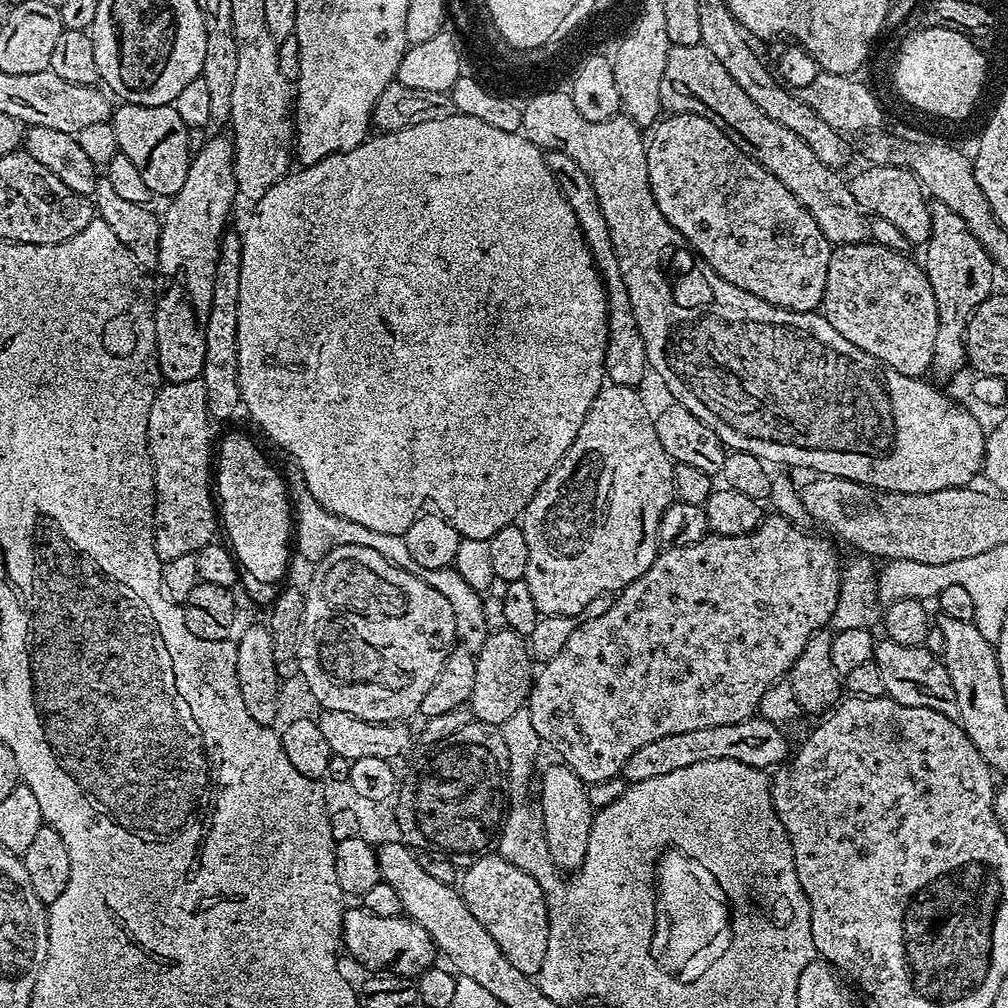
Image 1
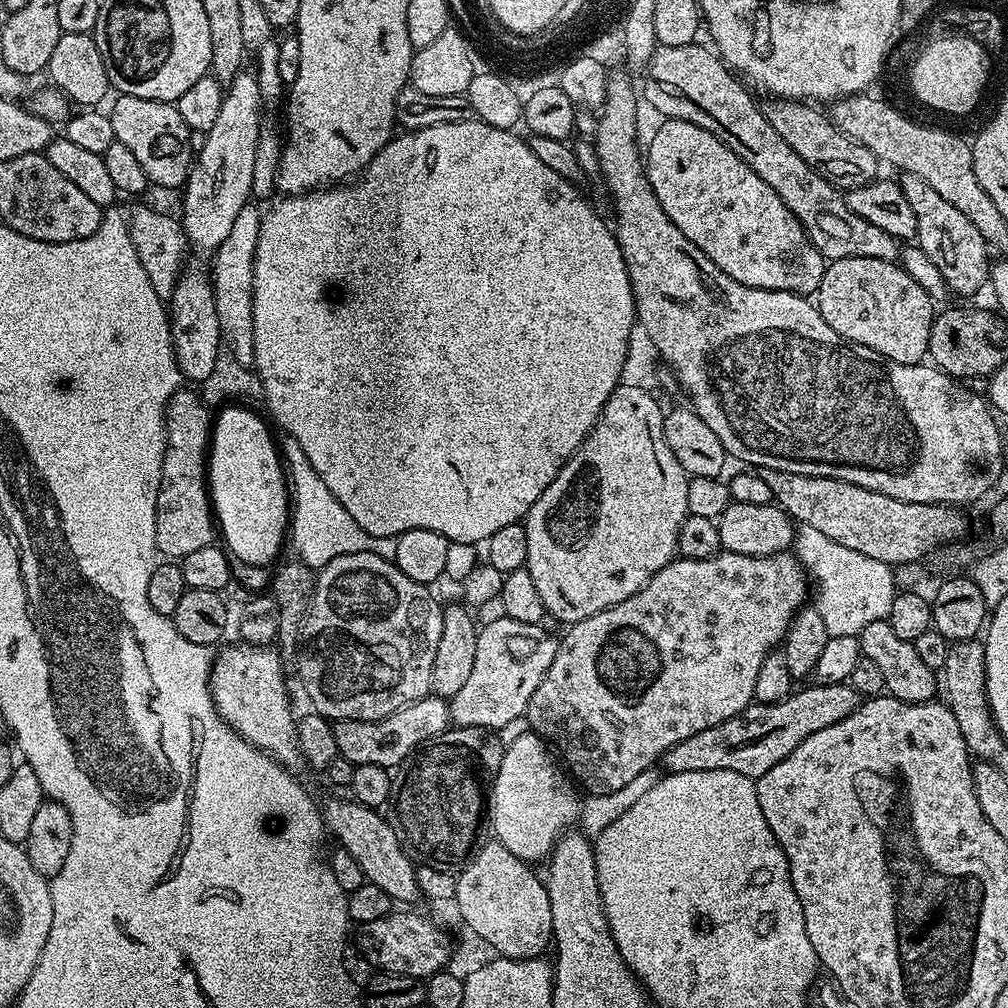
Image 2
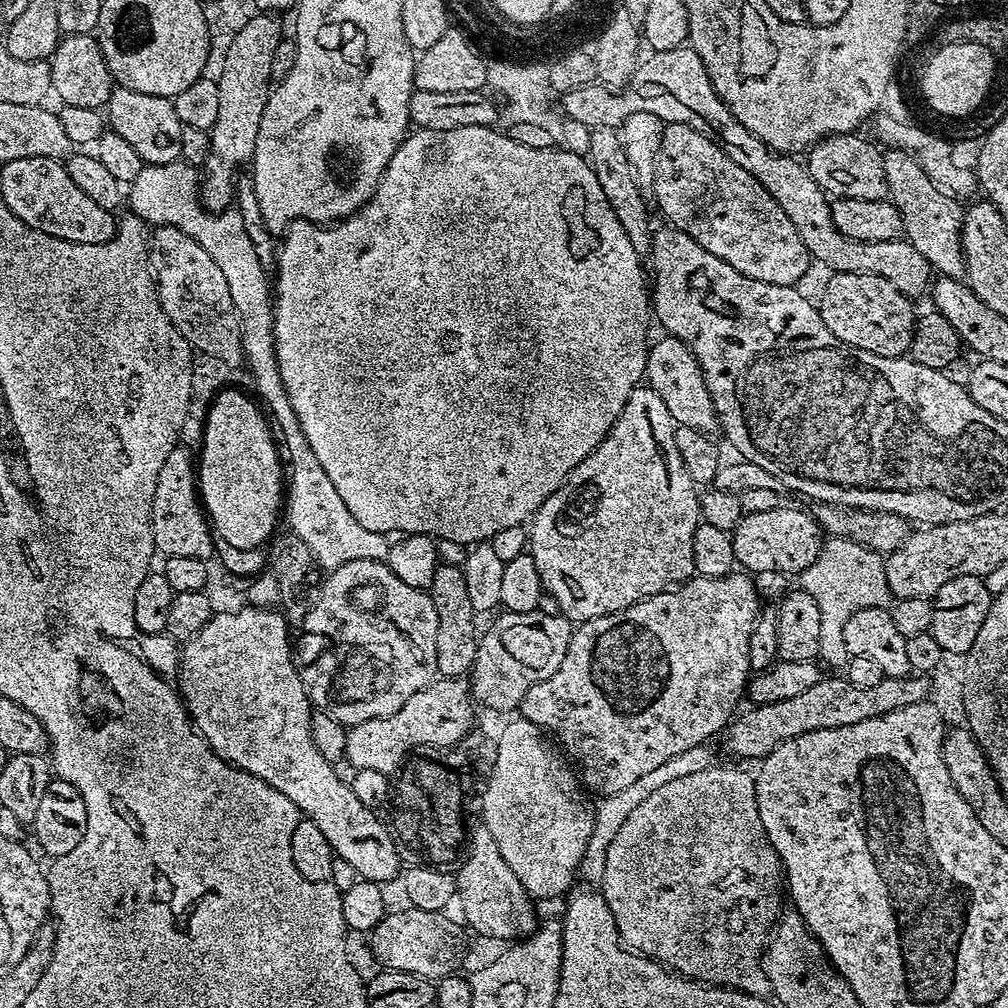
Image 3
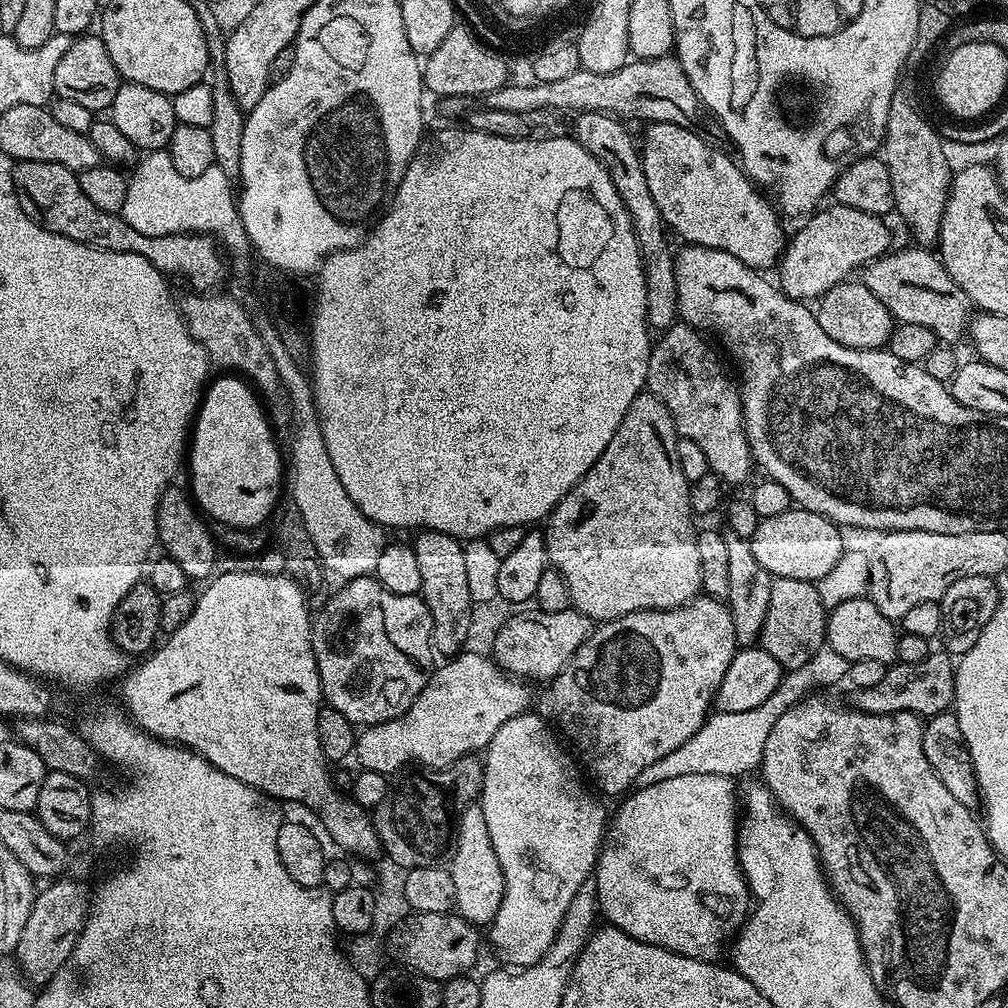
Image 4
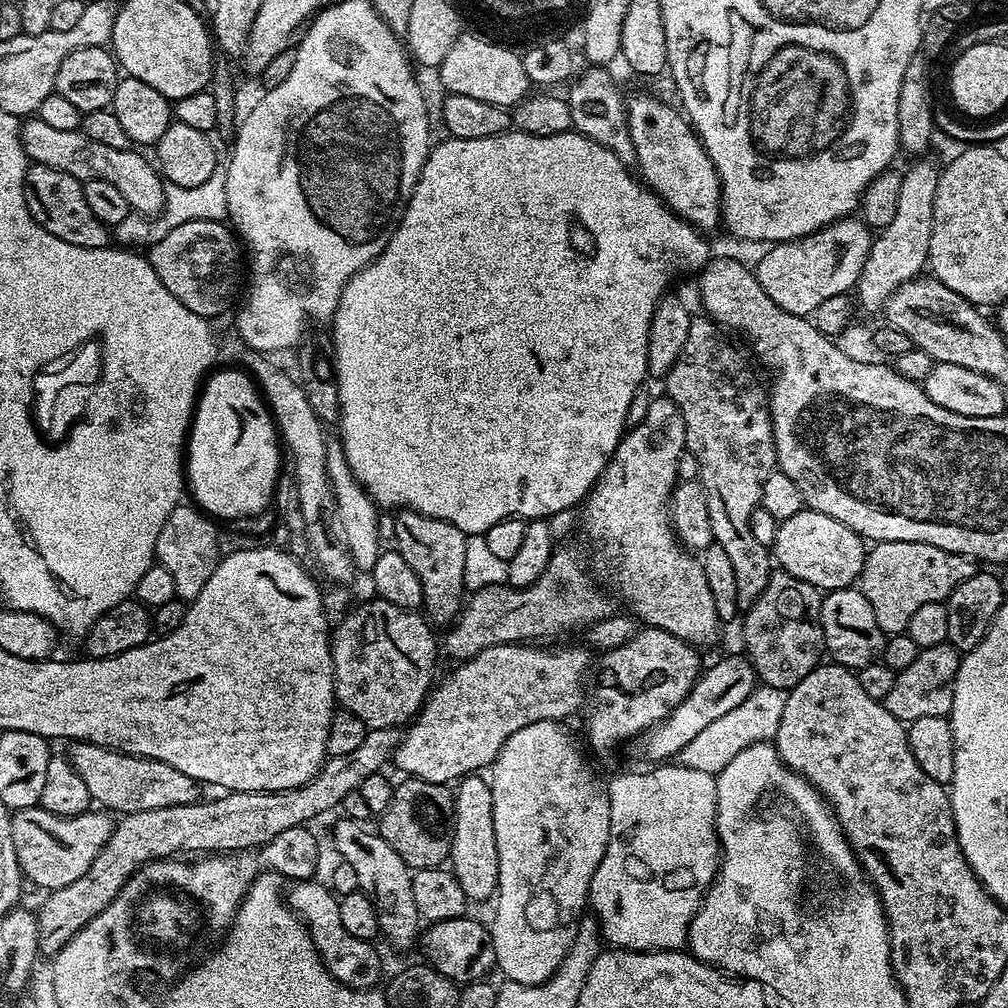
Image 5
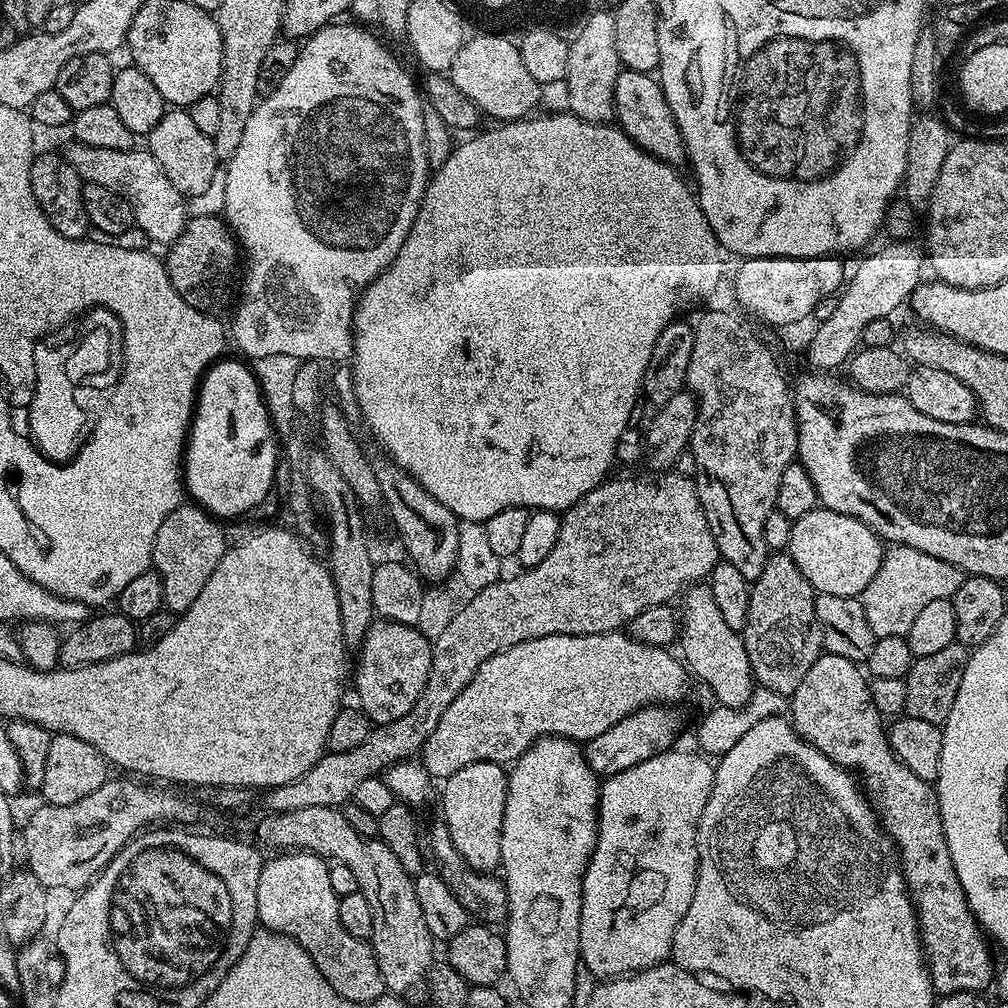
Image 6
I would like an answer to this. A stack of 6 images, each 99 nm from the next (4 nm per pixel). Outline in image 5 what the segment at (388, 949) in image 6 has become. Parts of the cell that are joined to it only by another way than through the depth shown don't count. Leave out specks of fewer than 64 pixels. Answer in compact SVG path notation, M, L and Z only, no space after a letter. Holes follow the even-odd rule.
M340 818L336 829L332 832L332 840L336 843L339 855L358 874L360 891L372 899L374 906L380 911L380 931L383 939L388 939L396 948L408 948L417 943L422 932L422 921L418 914L418 906L414 906L414 890L412 889L412 872L398 854L380 837L379 831L372 832L359 820Z

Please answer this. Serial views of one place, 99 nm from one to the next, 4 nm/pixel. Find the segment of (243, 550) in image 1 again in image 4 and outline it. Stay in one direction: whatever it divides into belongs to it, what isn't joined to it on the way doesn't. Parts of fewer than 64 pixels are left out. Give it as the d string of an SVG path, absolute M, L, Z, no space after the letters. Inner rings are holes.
M232 374L214 380L203 393L190 436L191 495L211 519L230 527L267 525L268 515L272 507L274 512L276 499L280 496L280 448L260 409L257 393L243 379Z

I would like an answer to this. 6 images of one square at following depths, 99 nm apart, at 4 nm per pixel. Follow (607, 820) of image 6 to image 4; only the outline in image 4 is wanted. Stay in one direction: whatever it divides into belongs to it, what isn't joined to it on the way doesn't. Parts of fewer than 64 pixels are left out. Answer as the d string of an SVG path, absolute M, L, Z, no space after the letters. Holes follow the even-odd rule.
M682 774L682 778L666 778L666 782L654 782L654 786L636 788L627 797L628 801L611 817L606 839L600 850L600 858L596 861L594 879L596 882L596 898L599 911L609 925L622 930L630 938L650 946L662 946L671 952L689 956L695 960L715 961L720 952L720 943L727 941L739 932L741 924L750 915L750 893L748 882L740 870L738 855L738 792L731 779L718 774Z

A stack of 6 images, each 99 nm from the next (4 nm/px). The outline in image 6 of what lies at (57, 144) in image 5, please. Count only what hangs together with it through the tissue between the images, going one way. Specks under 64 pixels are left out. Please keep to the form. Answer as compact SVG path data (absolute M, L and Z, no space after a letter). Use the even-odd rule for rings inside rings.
M75 142L62 152L64 160L78 170L85 184L106 186L106 190L114 190L118 198L122 198L130 206L135 227L145 232L147 239L154 245L170 246L189 222L190 215L186 198L174 190L174 182L166 178L162 166L158 166L158 158L154 158L147 150L101 150L96 146L86 146Z

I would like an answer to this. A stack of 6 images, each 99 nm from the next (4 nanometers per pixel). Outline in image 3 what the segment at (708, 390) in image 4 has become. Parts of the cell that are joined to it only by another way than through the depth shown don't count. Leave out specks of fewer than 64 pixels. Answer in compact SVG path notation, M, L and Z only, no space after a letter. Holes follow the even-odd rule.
M664 334L661 340L648 349L646 366L644 367L644 380L647 387L662 398L666 410L670 410L673 421L679 426L690 426L699 432L715 433L718 428L716 411L706 390L704 371L698 366L694 354L678 338Z

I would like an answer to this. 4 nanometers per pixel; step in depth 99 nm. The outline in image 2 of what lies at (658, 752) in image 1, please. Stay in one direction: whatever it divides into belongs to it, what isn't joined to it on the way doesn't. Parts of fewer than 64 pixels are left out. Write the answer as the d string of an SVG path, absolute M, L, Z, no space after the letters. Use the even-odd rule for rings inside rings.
M847 682L811 687L801 692L800 689L793 691L785 700L773 704L753 702L734 714L734 718L718 722L718 726L710 726L710 730L698 730L698 734L690 734L690 738L682 738L682 742L664 753L663 771L671 774L694 770L734 770L748 776L753 782L759 781L766 770L778 766L782 758L798 750L798 746L802 746L810 734L818 734L818 730L826 730L826 726L842 722L842 718L846 718L862 703L860 695Z

